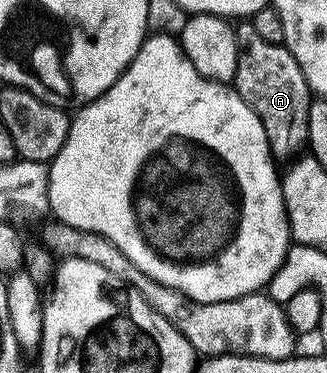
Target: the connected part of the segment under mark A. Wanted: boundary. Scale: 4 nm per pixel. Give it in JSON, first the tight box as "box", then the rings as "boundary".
{"box":[231,22,311,158],"boundary":[[[252,22],[238,23],[233,33],[237,43],[237,65],[231,84],[243,98],[243,102],[247,102],[251,110],[255,110],[259,122],[263,122],[269,151],[274,157],[281,158],[296,148],[304,149],[309,138],[307,110],[311,89],[303,78],[303,70],[299,70],[299,62],[295,62],[284,44],[265,41],[255,32]]]}

